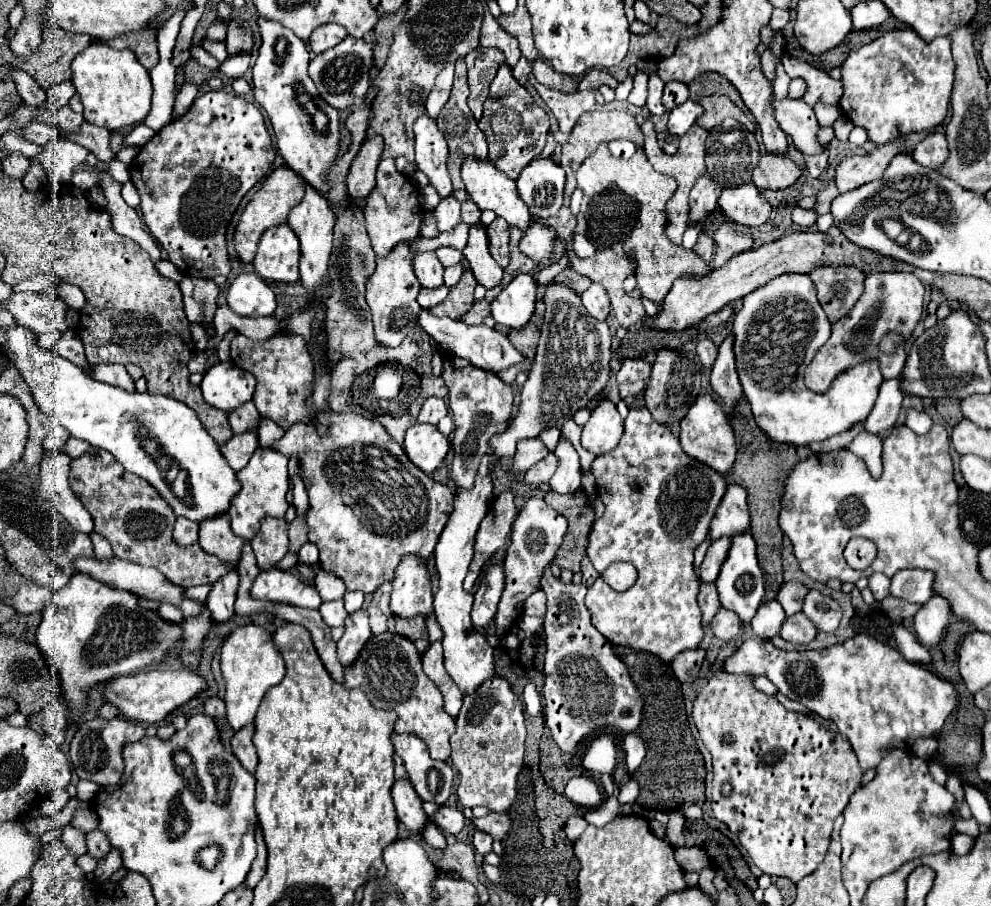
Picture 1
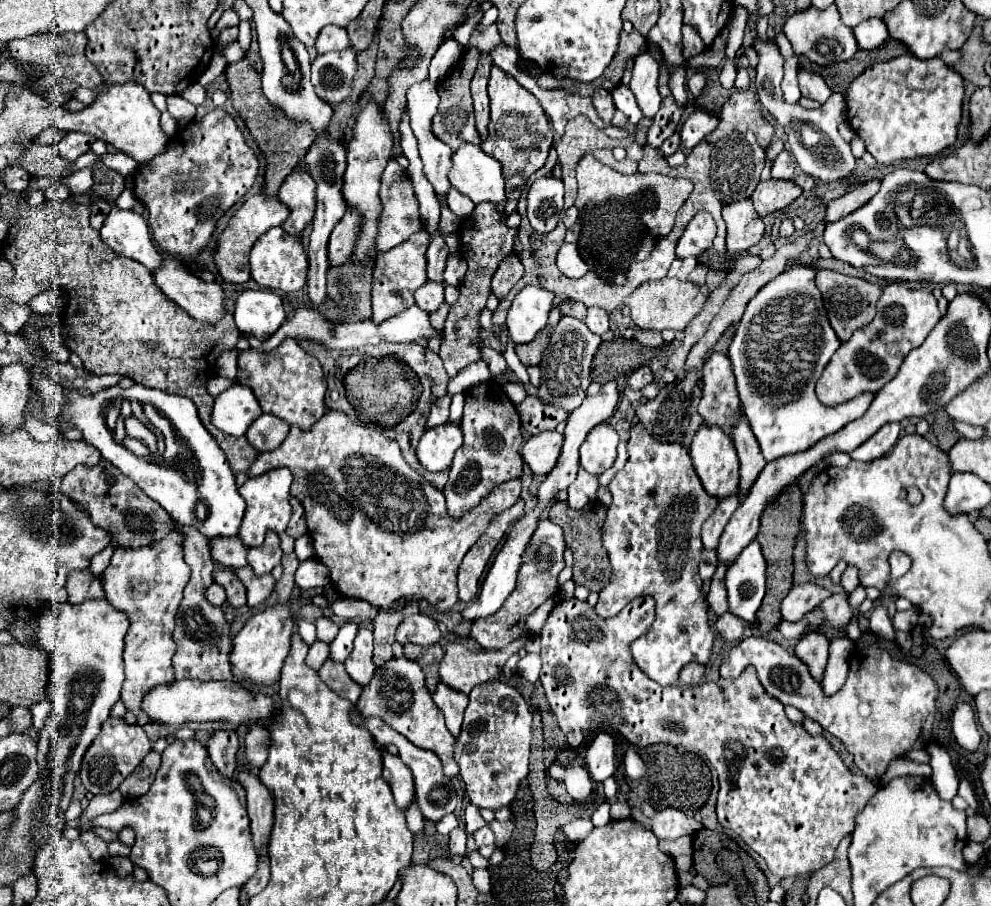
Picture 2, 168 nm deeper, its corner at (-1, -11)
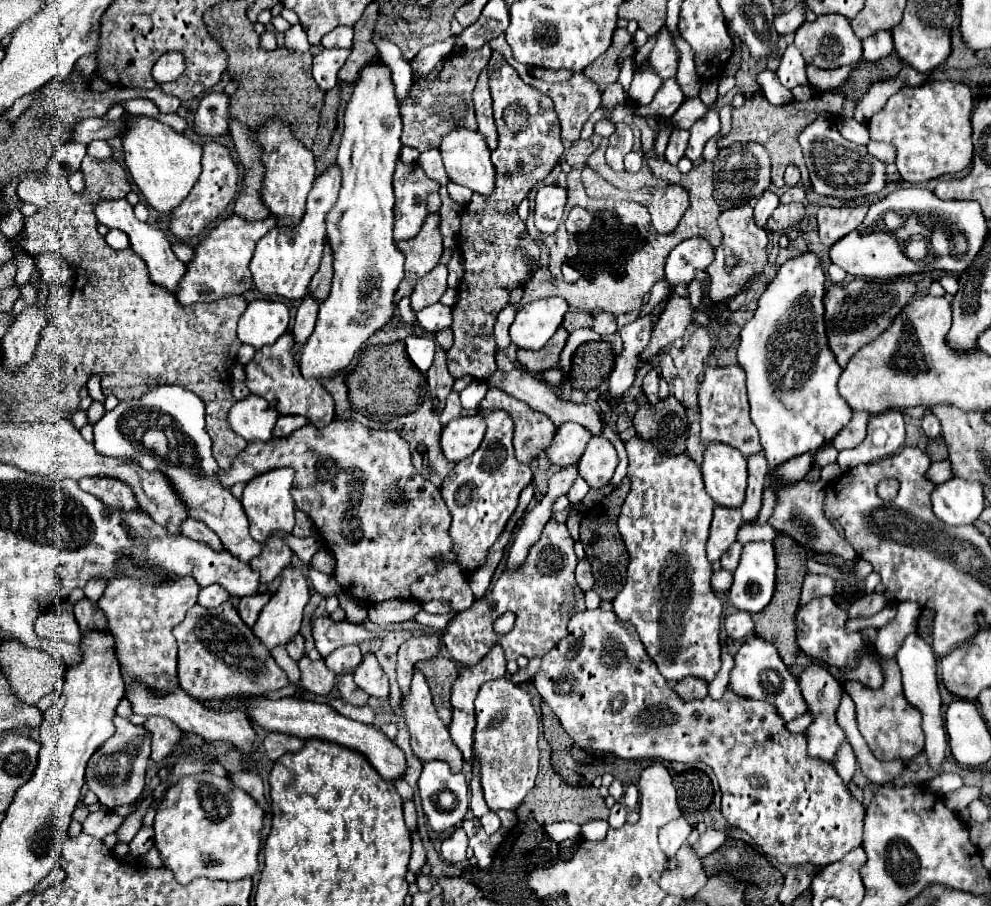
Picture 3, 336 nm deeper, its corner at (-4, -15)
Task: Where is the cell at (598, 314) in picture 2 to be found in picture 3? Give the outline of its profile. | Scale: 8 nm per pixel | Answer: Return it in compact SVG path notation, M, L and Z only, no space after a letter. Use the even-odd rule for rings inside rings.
M597 313L595 315L595 323L593 323L593 331L599 333L601 337L615 333L617 331L615 315L611 315L611 313Z

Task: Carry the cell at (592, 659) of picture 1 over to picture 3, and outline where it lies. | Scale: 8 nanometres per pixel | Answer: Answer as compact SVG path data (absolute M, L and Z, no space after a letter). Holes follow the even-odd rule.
M595 609L573 615L569 635L543 657L533 683L581 749L605 751L621 759L703 761L709 765L719 779L723 817L729 825L749 833L763 853L777 863L789 867L805 863L825 867L863 841L863 805L843 787L841 777L831 765L807 755L807 737L789 733L771 703L739 697L731 689L719 701L711 697L683 701L657 671L635 627L631 623L625 625L613 611Z

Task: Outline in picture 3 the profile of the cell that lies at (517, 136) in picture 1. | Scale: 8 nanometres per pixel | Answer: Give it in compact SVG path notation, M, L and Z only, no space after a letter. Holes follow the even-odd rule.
M493 51L487 73L495 123L499 129L499 147L491 153L495 165L495 191L491 195L473 195L461 213L459 251L465 273L457 287L459 299L453 307L451 329L455 343L447 351L449 373L455 379L471 375L481 381L497 371L493 325L499 311L509 305L511 287L525 285L535 267L539 267L539 247L529 237L525 221L519 219L517 207L529 191L551 173L565 151L553 101L535 87L523 83L499 51Z

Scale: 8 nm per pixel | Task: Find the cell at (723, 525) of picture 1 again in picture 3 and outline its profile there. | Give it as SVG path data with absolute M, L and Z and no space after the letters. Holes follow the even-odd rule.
M715 507L713 523L711 523L711 535L707 541L707 559L715 563L721 559L721 555L735 543L737 529L743 523L739 509L727 509L727 507Z

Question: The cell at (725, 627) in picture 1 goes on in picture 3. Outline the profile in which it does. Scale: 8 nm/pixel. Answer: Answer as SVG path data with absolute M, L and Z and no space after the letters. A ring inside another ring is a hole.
M737 611L733 615L729 615L725 619L725 629L727 629L727 635L731 639L743 639L747 635L753 633L753 621L751 621L751 613L745 613L745 611Z

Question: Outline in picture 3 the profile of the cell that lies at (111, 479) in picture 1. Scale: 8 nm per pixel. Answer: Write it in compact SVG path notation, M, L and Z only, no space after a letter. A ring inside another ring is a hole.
M99 477L99 479L79 479L79 487L99 499L111 509L123 509L123 511L133 511L137 509L137 501L133 491L119 479L111 477Z

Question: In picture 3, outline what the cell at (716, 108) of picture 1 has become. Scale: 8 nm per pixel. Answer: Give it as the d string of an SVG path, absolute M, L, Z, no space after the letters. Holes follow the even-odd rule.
M837 91L815 93L809 101L801 103L801 101L793 99L791 103L785 103L785 105L771 105L761 95L753 95L751 99L745 101L743 107L733 109L733 129L717 145L723 149L723 147L731 147L733 143L747 143L747 141L761 143L773 161L773 185L781 189L781 187L785 187L785 181L783 181L785 167L789 163L801 165L801 147L797 143L799 133L817 119L839 119L841 111L843 111L843 103L845 103L845 97Z

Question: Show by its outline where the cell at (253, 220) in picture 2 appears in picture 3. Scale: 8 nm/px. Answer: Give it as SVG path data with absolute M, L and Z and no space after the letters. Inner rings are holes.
M229 215L219 221L193 249L193 259L185 265L187 275L183 275L183 283L179 283L179 293L175 293L181 305L193 305L199 301L211 303L229 295L243 295L253 287L249 261L253 257L257 241L275 227L275 217L267 217L263 221L245 221L243 217Z

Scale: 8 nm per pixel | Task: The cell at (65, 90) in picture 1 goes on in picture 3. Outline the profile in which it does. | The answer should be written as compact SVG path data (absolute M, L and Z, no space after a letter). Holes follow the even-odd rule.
M131 99L131 101L125 101L121 105L125 105L125 109L131 115L149 115L149 117L155 117L159 113L157 105L153 101L149 101L149 99Z

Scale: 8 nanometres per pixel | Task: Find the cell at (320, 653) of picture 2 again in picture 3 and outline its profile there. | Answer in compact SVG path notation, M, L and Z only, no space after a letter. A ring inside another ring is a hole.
M307 655L299 661L299 669L301 669L301 683L307 691L313 691L313 693L321 693L321 695L327 695L333 687L335 687L335 679L337 675L331 673L327 667L325 667L325 661L319 659L319 661L311 661Z

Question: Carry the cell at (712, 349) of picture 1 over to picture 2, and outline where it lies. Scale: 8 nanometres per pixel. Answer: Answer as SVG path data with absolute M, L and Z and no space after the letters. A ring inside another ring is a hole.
M712 351L704 361L702 383L704 387L698 413L706 425L718 425L724 433L730 435L740 407L730 359L722 353Z

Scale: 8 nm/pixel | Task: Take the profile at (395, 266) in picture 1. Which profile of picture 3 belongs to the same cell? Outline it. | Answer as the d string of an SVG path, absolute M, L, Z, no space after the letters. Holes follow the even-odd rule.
M429 213L421 231L403 243L397 243L397 247L405 253L405 277L395 293L395 303L399 303L401 297L409 297L417 279L427 275L443 255L439 213Z

